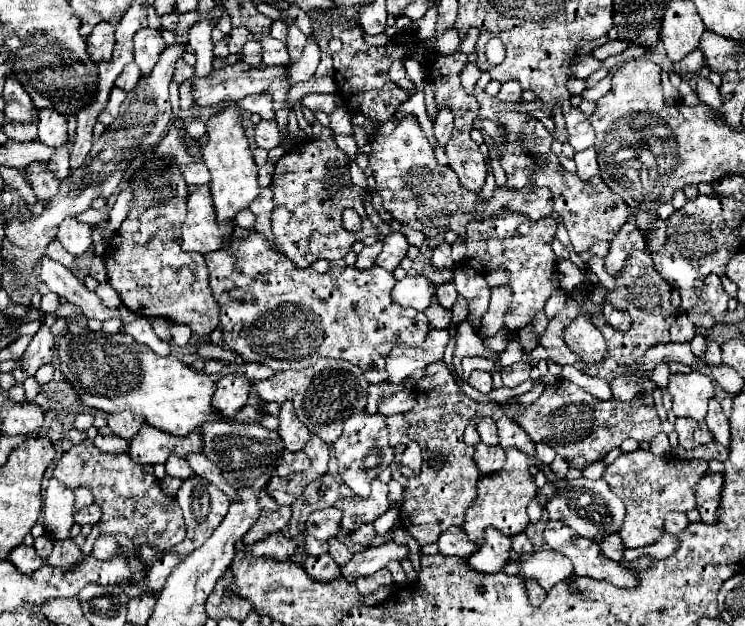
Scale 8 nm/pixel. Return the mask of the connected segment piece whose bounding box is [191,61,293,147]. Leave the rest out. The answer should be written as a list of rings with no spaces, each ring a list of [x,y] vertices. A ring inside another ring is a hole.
[[[235,63],[235,65],[227,65],[221,69],[213,69],[209,75],[199,77],[193,81],[193,99],[195,99],[195,107],[207,107],[207,105],[215,105],[221,101],[241,101],[243,97],[253,94],[268,93],[272,96],[273,108],[275,111],[275,121],[278,125],[283,141],[280,147],[284,147],[288,142],[285,138],[285,128],[287,126],[287,115],[291,111],[291,103],[287,103],[287,93],[289,93],[289,75],[287,75],[287,65],[259,65],[259,67],[249,67],[247,63]]]

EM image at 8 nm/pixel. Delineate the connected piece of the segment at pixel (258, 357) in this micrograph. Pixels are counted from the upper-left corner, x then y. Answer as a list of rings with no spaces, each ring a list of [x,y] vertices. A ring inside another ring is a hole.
[[[253,233],[249,235],[249,239],[233,239],[227,249],[219,249],[219,251],[213,251],[213,253],[207,253],[205,255],[205,263],[207,263],[207,269],[209,269],[209,287],[211,287],[211,293],[219,305],[219,325],[221,325],[221,333],[223,333],[223,341],[227,343],[227,347],[235,353],[239,353],[243,357],[245,363],[263,363],[267,367],[271,367],[275,373],[277,371],[283,371],[283,369],[307,369],[311,367],[317,359],[321,357],[331,357],[331,359],[347,359],[351,361],[353,365],[361,367],[363,373],[367,375],[367,381],[369,383],[389,383],[389,377],[387,377],[387,371],[385,371],[385,359],[387,355],[391,353],[391,349],[395,345],[411,345],[411,347],[419,347],[423,341],[425,341],[425,335],[429,333],[429,319],[425,317],[425,313],[419,313],[415,309],[407,309],[407,307],[401,307],[397,305],[393,299],[391,299],[391,287],[395,287],[395,277],[393,273],[389,271],[383,271],[383,267],[373,267],[369,271],[357,271],[355,267],[347,267],[347,265],[333,265],[327,273],[317,273],[315,269],[299,269],[295,267],[283,253],[275,253],[267,247],[267,239],[261,235],[261,233]]]

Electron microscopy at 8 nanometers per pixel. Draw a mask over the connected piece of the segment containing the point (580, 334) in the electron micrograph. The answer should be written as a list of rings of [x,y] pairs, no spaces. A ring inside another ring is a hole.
[[[579,311],[579,315],[563,329],[563,341],[585,363],[601,363],[607,357],[607,343],[601,331],[591,323],[587,311]]]

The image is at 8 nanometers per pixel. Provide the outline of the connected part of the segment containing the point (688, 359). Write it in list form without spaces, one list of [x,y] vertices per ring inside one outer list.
[[[667,343],[667,345],[655,345],[643,355],[643,367],[647,367],[647,373],[655,369],[659,363],[669,363],[669,361],[679,361],[689,367],[697,365],[697,357],[691,353],[689,343]]]

